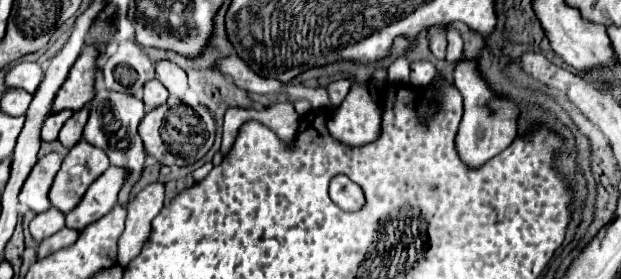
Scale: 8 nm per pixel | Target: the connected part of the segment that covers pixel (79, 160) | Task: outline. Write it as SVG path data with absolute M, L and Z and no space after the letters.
M80 140L80 144L76 144L66 154L62 168L54 178L48 194L50 204L60 212L68 214L82 200L88 186L100 174L104 174L108 166L108 156L100 148L88 144L86 140Z

